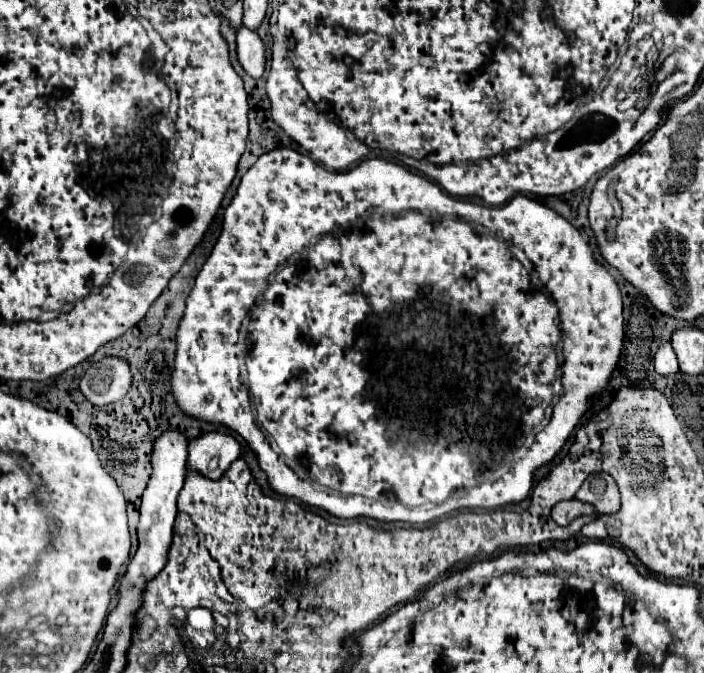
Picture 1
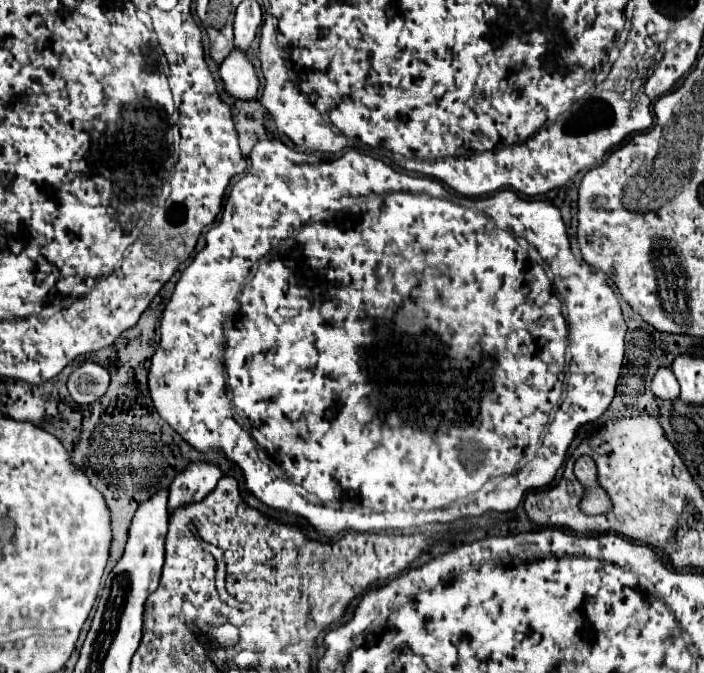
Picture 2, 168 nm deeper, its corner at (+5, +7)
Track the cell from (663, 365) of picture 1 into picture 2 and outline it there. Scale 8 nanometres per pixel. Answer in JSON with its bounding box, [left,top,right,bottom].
[652,366,680,400]

